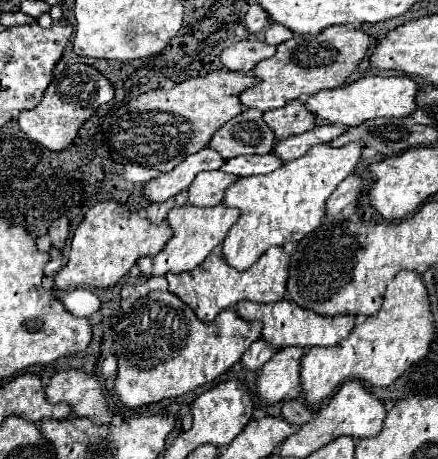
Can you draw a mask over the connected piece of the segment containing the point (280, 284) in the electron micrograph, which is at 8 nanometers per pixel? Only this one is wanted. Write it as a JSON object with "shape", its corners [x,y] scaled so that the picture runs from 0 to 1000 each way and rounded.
{"shape":[[[614,540],[591,571],[559,588],[546,593],[527,584],[505,545],[486,545],[468,571],[432,593],[413,597],[381,597],[377,606],[386,610],[386,636],[409,645],[432,671],[445,675],[445,684],[463,702],[482,702],[505,675],[532,671],[546,654],[573,654],[573,658],[637,658],[651,645],[651,623],[660,606],[660,558],[646,540]]]}

